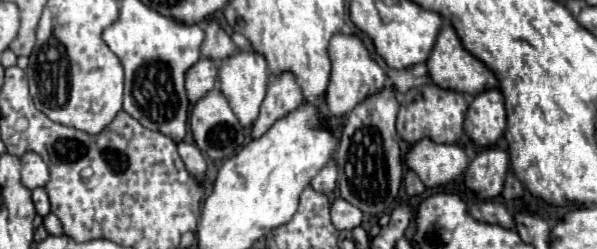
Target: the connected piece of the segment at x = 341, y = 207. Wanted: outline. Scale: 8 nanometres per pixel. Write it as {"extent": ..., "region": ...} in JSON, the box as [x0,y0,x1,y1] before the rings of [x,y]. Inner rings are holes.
{"extent":[330,198,362,230],"region":[[[338,198],[330,206],[330,216],[332,216],[332,224],[338,230],[352,230],[362,222],[362,212],[356,206],[348,204],[344,198]]]}

